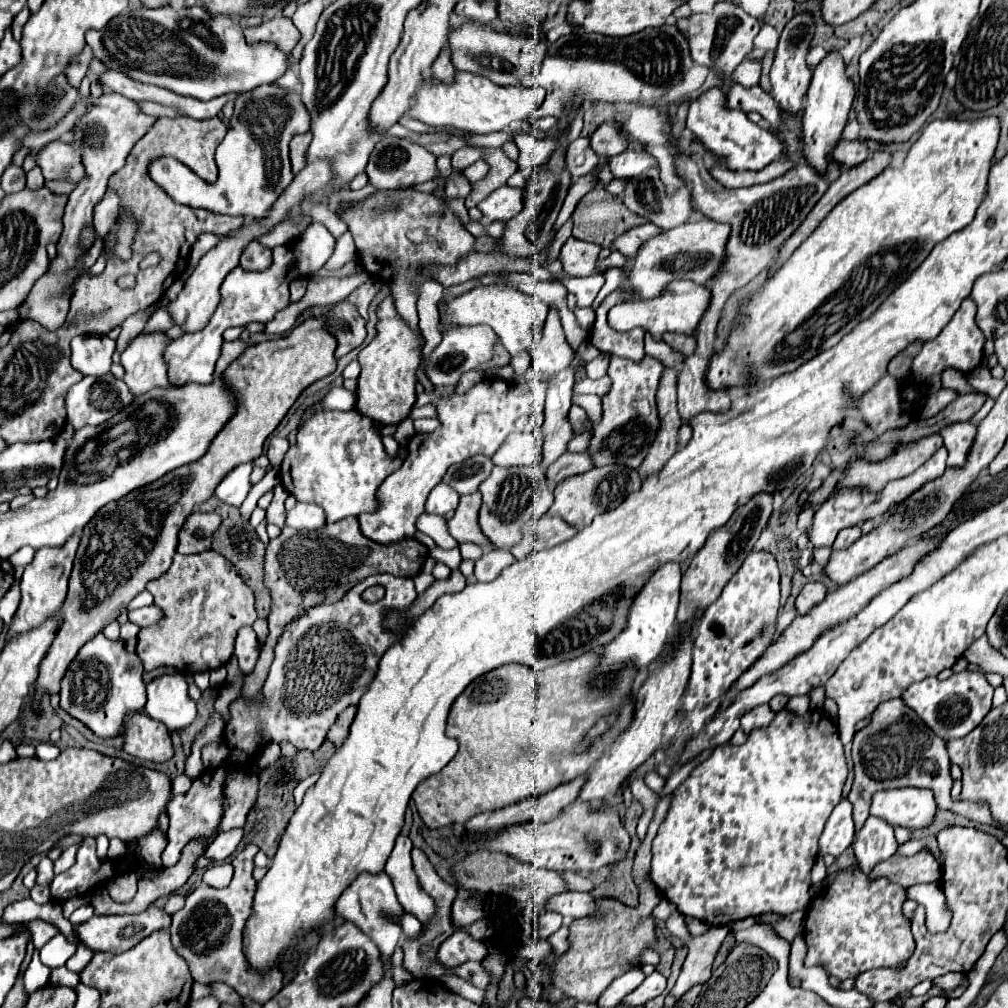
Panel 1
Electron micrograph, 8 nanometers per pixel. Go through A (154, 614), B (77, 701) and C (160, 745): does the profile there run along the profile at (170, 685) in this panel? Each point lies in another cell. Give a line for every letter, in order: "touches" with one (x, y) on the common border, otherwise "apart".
A: apart
B: touches (146, 697)
C: touches (157, 721)

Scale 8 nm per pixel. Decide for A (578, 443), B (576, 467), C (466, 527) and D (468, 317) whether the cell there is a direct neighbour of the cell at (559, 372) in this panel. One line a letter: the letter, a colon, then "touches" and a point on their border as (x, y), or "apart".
A: touches (568, 442)
B: touches (557, 458)
C: apart
D: touches (546, 317)

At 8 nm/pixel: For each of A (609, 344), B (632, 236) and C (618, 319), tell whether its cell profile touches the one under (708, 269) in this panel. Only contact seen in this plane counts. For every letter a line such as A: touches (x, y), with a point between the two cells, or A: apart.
A: touches (634, 291)
B: touches (645, 242)
C: touches (671, 282)

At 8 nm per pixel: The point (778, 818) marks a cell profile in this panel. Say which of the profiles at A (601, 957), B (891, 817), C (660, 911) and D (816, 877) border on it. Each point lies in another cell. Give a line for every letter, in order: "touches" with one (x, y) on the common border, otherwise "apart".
A: touches (657, 831)
B: apart
C: touches (671, 903)
D: touches (811, 868)

